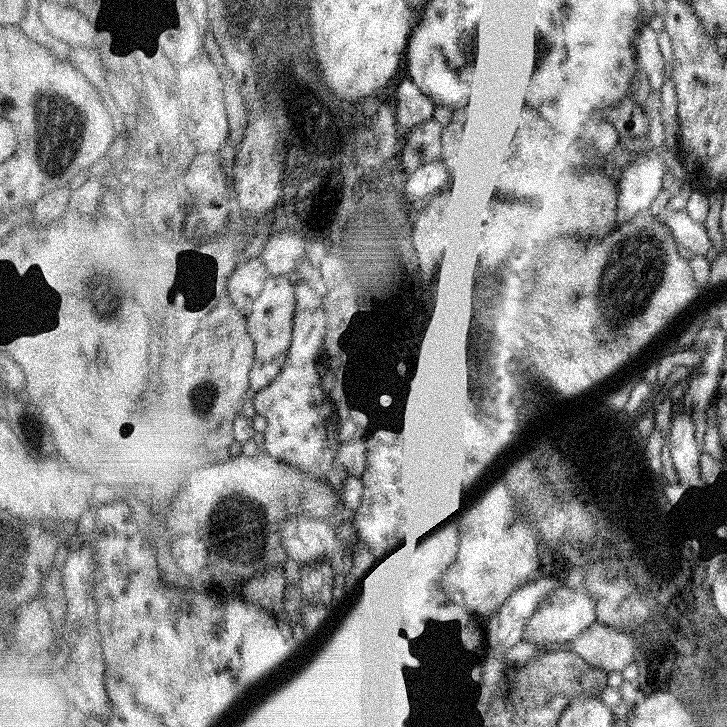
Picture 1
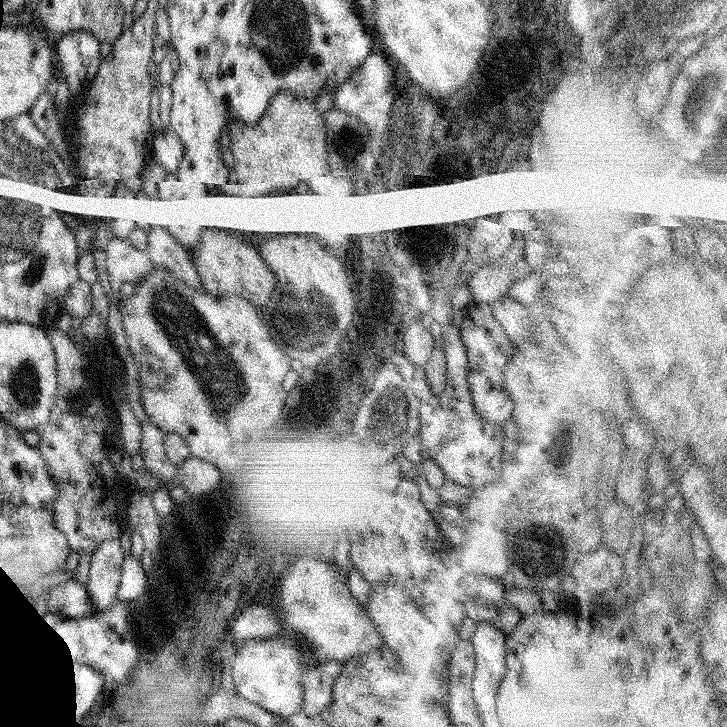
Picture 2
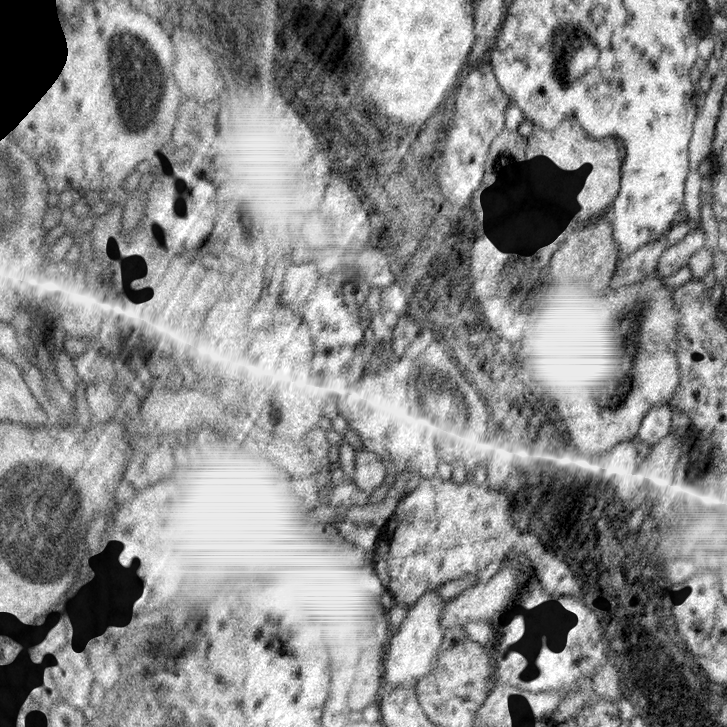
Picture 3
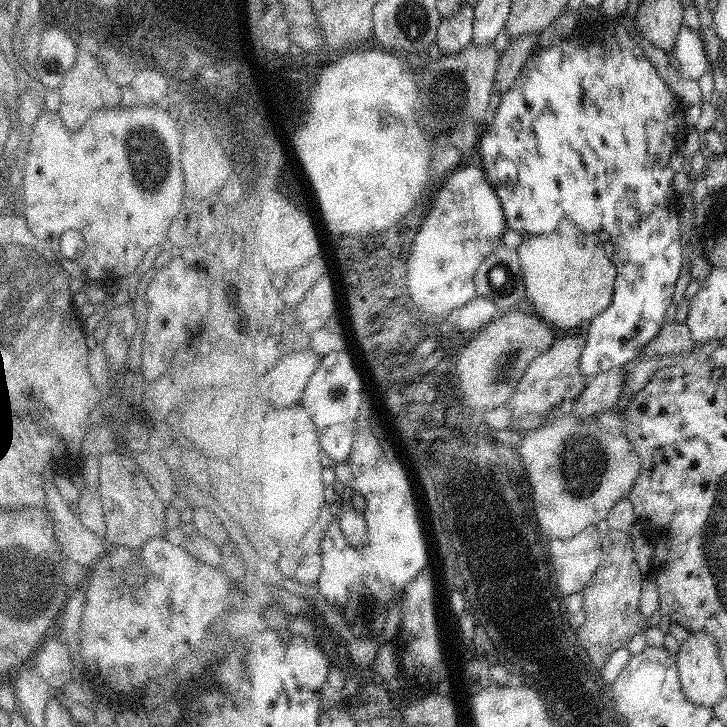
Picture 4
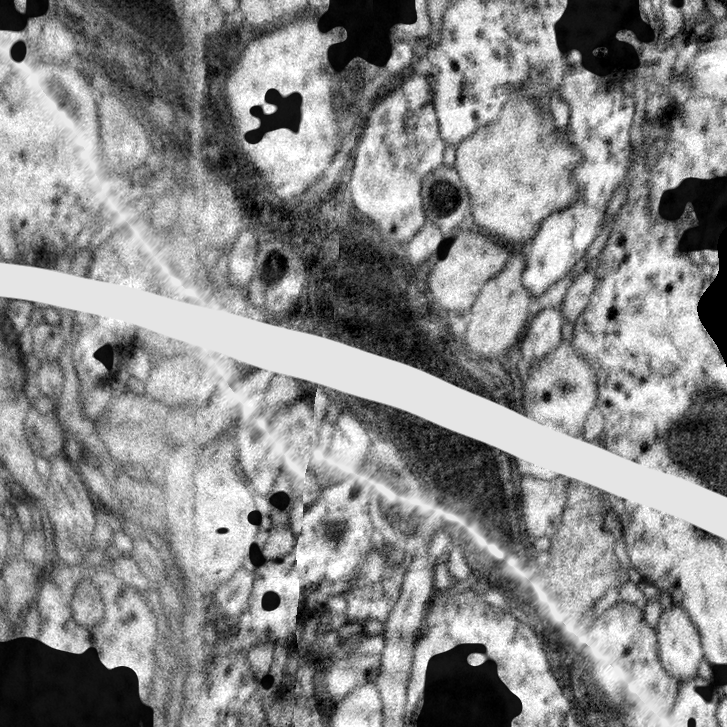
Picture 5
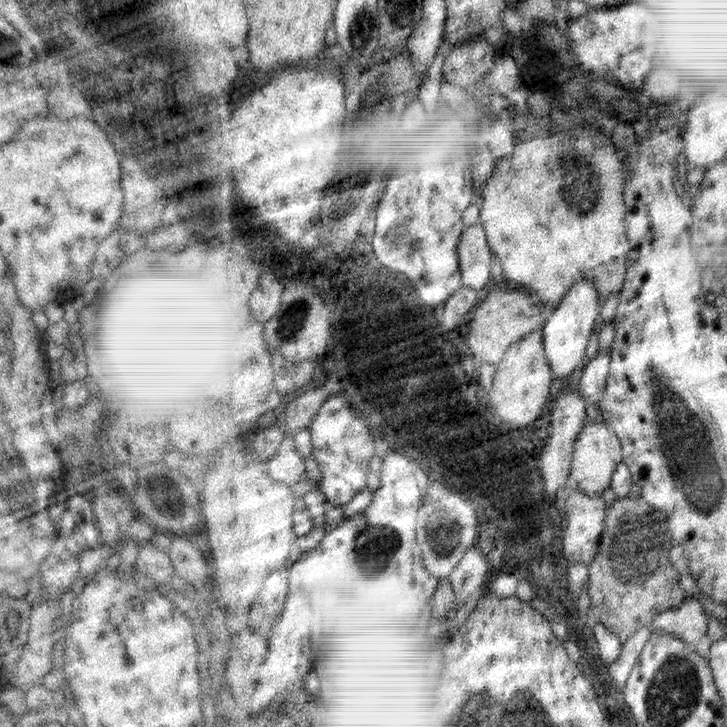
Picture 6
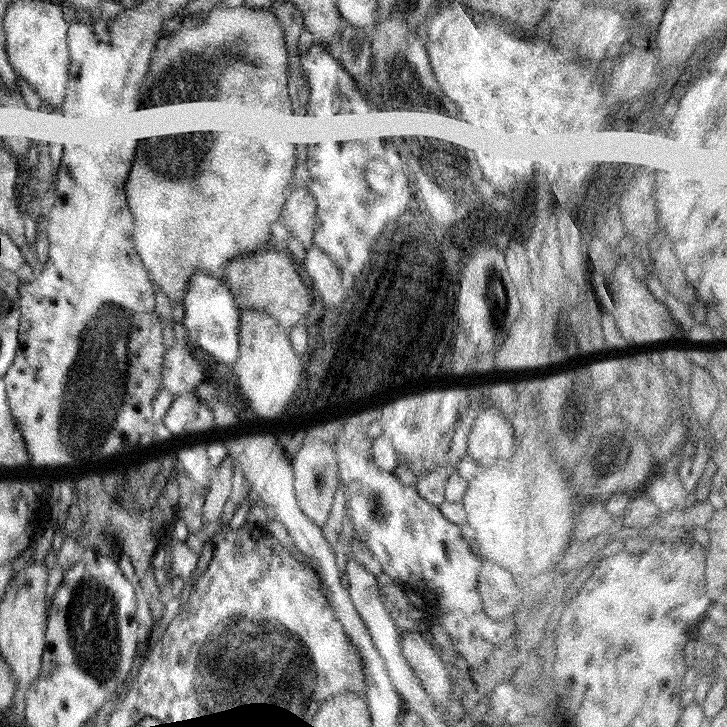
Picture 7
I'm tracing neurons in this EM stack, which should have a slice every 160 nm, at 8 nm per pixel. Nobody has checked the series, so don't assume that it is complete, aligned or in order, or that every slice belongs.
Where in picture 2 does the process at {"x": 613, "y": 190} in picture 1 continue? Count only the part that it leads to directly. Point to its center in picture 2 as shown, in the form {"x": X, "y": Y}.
{"x": 225, "y": 264}

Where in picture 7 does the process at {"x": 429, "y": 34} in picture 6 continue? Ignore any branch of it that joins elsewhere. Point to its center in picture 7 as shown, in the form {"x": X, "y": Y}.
{"x": 355, "y": 0}

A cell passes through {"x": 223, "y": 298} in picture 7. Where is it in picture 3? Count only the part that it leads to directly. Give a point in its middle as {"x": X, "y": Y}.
{"x": 606, "y": 30}

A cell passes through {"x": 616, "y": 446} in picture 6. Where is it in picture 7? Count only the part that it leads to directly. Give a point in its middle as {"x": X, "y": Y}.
{"x": 189, "y": 422}

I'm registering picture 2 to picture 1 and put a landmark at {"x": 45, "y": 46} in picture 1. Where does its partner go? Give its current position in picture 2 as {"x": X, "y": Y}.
{"x": 716, "y": 37}

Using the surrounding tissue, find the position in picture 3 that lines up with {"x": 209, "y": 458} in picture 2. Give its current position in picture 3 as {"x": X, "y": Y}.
{"x": 626, "y": 431}

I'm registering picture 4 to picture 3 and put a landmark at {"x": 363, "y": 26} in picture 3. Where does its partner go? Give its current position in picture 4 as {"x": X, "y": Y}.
{"x": 345, "y": 99}

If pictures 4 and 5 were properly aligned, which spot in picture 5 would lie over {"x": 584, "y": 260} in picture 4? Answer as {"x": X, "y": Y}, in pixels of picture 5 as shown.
{"x": 529, "y": 153}

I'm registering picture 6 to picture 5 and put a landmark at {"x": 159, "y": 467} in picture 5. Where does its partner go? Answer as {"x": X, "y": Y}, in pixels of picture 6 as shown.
{"x": 197, "y": 456}

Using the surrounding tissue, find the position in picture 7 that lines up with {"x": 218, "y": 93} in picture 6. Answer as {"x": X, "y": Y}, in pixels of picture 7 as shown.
{"x": 567, "y": 36}

